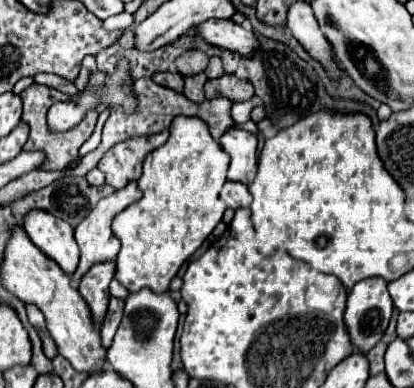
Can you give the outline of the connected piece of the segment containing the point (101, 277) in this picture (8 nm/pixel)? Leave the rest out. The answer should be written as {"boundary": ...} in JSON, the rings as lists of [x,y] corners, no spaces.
{"boundary":[[[115,262],[111,264],[95,264],[95,268],[89,268],[87,276],[83,276],[79,284],[79,292],[85,298],[85,302],[91,308],[93,320],[101,322],[107,314],[109,304],[109,282],[115,274]]]}

